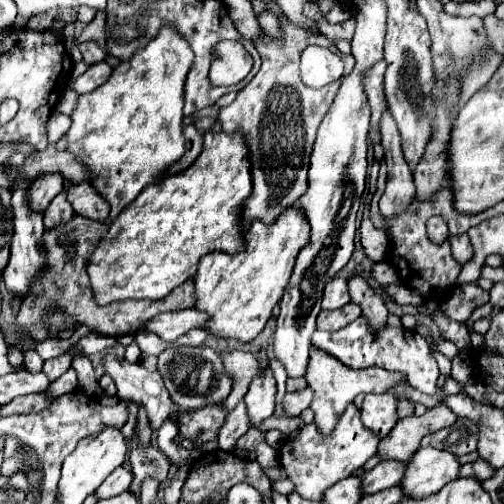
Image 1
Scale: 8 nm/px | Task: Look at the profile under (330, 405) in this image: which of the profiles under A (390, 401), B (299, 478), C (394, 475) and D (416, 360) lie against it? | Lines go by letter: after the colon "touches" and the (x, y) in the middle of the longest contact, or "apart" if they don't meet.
A: touches (375, 392)
B: touches (336, 422)
C: apart
D: touches (360, 368)

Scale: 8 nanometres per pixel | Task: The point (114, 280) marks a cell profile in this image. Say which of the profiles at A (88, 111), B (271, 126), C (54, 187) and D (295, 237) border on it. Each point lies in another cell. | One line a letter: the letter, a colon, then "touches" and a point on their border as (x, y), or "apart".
A: touches (138, 195)
B: touches (250, 172)
C: apart
D: touches (220, 252)

